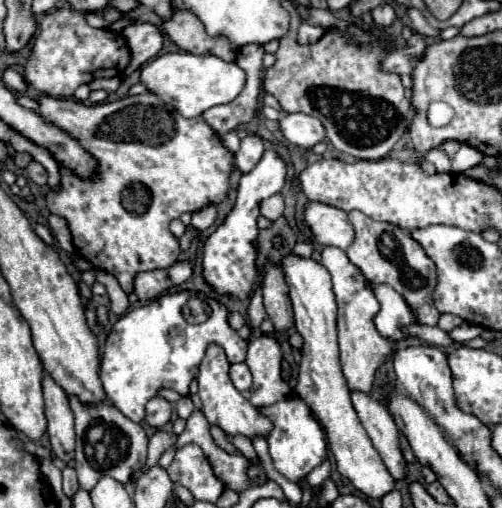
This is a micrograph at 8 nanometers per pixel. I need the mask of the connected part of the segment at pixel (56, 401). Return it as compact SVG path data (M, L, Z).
M43 375L43 399L45 399L45 417L47 433L55 457L61 461L71 461L75 455L75 429L73 429L73 411L67 401L67 393L53 381L51 375Z

